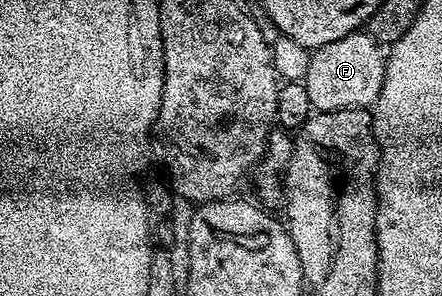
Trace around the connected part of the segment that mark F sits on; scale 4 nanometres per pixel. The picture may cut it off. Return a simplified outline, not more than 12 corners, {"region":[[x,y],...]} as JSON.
{"region":[[359,30],[313,49],[304,83],[315,113],[369,109],[383,45]]}

